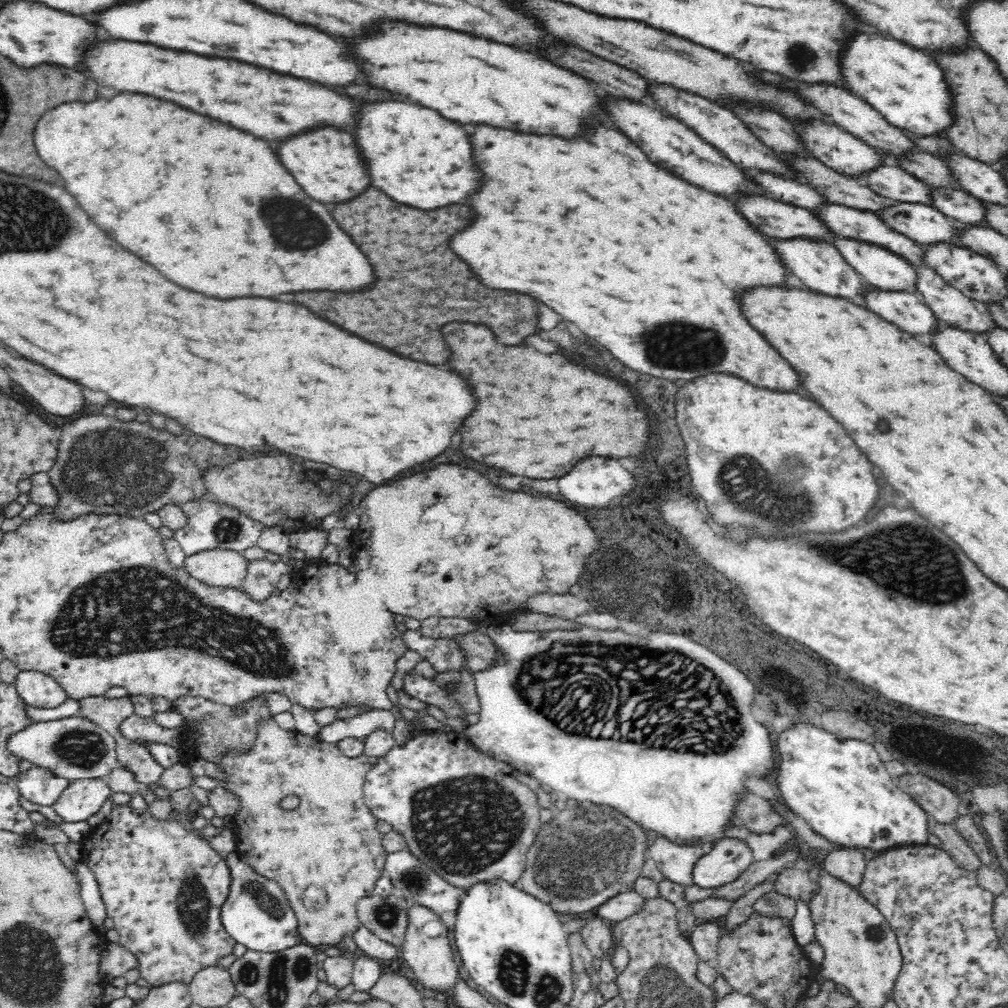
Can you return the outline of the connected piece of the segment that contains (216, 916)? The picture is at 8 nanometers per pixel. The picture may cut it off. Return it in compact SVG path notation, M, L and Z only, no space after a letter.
M122 804L122 806L112 805L110 814L100 824L92 826L91 831L81 840L80 844L82 852L84 850L88 854L86 865L90 867L90 872L92 872L94 879L96 879L98 891L100 891L100 896L104 901L106 916L111 920L113 929L118 932L117 943L122 945L124 950L134 955L134 961L136 961L135 967L139 970L141 978L145 978L152 986L162 986L171 982L181 982L188 985L194 974L202 966L215 964L218 957L222 955L226 956L233 952L233 948L237 942L227 934L220 922L220 907L222 906L222 902L226 900L226 896L228 896L228 888L230 886L230 873L228 873L225 859L215 852L208 845L207 841L197 837L188 830L182 823L182 820L180 820L178 812L172 807L168 812L168 818L160 820L148 808L140 814L140 812L136 812L128 804Z

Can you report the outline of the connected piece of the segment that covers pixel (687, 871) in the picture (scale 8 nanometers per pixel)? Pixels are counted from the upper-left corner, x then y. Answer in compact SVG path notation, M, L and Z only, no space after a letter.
M653 833L647 852L649 858L657 862L665 878L689 886L692 885L694 860L702 856L706 848L700 840L690 844L678 844L664 834Z

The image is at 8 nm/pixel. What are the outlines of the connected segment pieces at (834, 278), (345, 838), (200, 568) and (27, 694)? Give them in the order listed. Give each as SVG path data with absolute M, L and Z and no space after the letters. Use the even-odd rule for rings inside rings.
M790 236L790 238L769 238L770 247L774 255L778 257L778 263L782 263L787 272L794 274L802 285L807 288L819 290L832 296L845 296L854 298L860 295L865 283L859 274L842 259L838 249L828 239L821 236Z
M272 719L260 724L254 746L250 752L241 755L238 755L238 753L230 753L226 755L221 762L223 768L225 768L225 771L229 774L229 781L227 783L220 783L219 786L227 788L244 801L242 810L234 815L236 824L235 832L237 832L235 848L238 850L239 854L246 859L248 865L256 869L262 876L276 880L282 885L290 906L297 914L297 931L311 946L319 944L340 946L341 937L345 935L350 937L361 926L356 916L355 909L358 898L371 894L376 878L382 875L387 853L380 844L381 834L375 828L377 820L370 814L368 807L364 805L364 801L362 800L362 782L365 780L365 774L374 766L375 760L376 756L368 756L364 752L360 752L358 756L346 756L345 753L337 747L336 743L325 742L321 740L318 735L310 736L302 734L297 730L288 731L282 729L275 720ZM286 794L298 794L300 800L302 800L302 802L300 802L300 808L290 810L290 812L280 810L280 808L278 808L278 802L280 802L280 798L284 798ZM316 890L322 892L322 902L320 902L320 904L314 904L314 892L316 892Z
M222 548L200 550L185 560L185 572L214 588L241 590L248 575L249 560L242 552Z
M20 671L15 687L25 704L35 708L52 710L69 697L54 677L38 671Z

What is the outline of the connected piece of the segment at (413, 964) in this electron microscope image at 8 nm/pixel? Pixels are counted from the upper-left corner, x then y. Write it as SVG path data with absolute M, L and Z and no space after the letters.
M422 905L414 906L408 911L409 925L405 934L406 940L401 951L404 960L412 968L416 981L424 988L430 988L438 994L439 999L452 996L453 990L459 983L458 968L450 952L448 927L439 915Z

